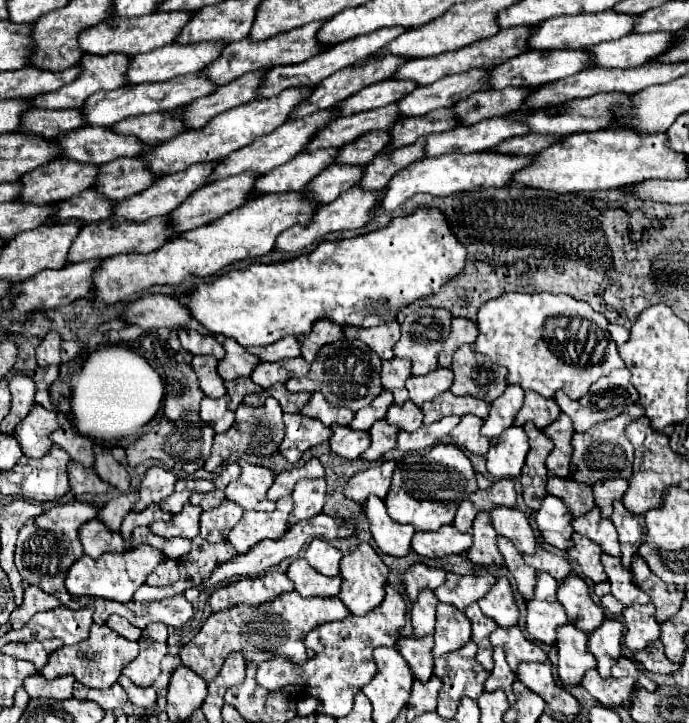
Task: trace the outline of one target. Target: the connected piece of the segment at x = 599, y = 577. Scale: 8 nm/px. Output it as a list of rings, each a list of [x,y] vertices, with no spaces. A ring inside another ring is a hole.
[[[575,533],[571,537],[571,541],[573,541],[573,545],[569,549],[565,549],[569,559],[575,559],[581,565],[585,577],[589,577],[593,583],[603,581],[605,579],[605,571],[603,571],[601,561],[599,561],[601,547],[597,543],[593,543],[591,539],[579,535],[579,533]]]

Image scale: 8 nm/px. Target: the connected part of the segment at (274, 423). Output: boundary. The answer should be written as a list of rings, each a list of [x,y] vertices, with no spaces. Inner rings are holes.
[[[269,397],[261,407],[247,407],[247,405],[239,405],[237,409],[237,419],[233,423],[233,427],[223,433],[223,435],[215,435],[213,439],[213,447],[211,447],[211,455],[205,461],[205,471],[215,473],[227,459],[231,453],[259,453],[259,455],[271,455],[277,451],[279,443],[283,441],[283,421],[281,421],[281,407],[279,403]]]

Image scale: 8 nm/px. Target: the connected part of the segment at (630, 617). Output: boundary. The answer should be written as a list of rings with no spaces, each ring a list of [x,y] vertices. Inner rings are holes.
[[[653,603],[625,607],[623,621],[625,621],[625,645],[631,651],[643,649],[651,641],[659,639],[659,623],[655,621]]]

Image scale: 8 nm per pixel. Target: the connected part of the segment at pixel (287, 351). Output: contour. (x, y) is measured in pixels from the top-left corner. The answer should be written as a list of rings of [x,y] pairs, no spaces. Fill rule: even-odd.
[[[285,337],[285,339],[273,343],[269,347],[249,347],[247,351],[257,355],[261,361],[269,361],[269,363],[301,355],[301,351],[297,347],[297,339],[293,339],[293,337]]]

